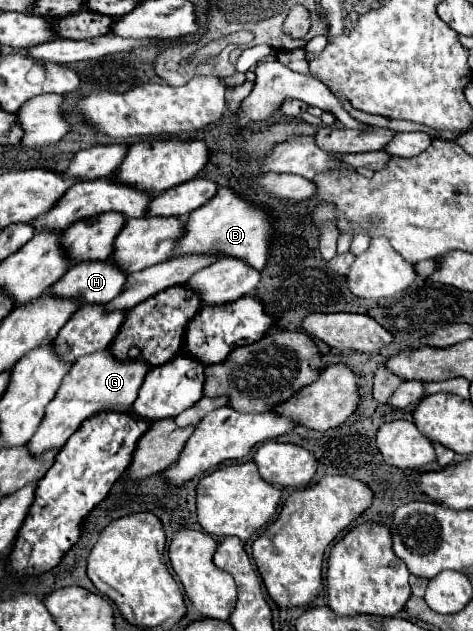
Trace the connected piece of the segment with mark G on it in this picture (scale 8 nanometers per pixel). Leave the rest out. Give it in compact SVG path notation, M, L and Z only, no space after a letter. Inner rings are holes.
M105 349L87 357L81 357L69 371L71 373L67 373L65 379L61 381L53 401L47 405L45 417L37 433L27 443L29 453L37 457L43 455L45 451L61 449L67 443L67 439L81 427L85 419L103 411L107 413L129 411L133 401L137 399L139 387L145 379L145 373L149 371L149 365L145 365L145 361L117 361L109 355L109 349Z

